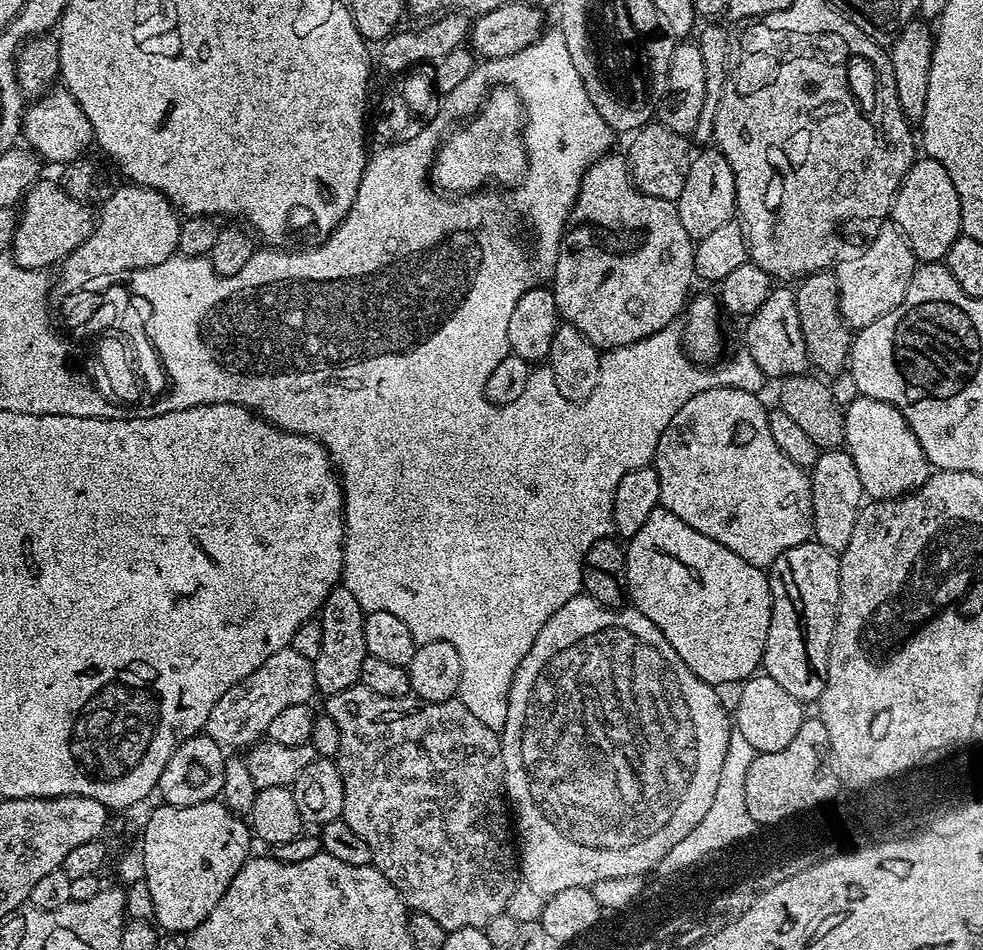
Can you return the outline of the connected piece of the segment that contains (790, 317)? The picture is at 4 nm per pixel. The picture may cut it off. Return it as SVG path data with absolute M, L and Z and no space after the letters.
M776 286L772 293L758 306L753 316L747 317L744 328L743 347L762 366L765 377L787 378L803 376L809 371L810 361L806 342L802 338L802 322L798 322L798 306L796 293L791 287Z

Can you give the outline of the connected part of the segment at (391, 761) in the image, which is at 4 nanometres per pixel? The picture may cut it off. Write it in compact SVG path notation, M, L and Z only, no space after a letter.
M362 683L350 686L350 690L342 690L338 694L327 697L323 701L323 711L334 722L338 722L338 730L342 734L342 746L338 763L342 782L346 790L344 815L342 819L358 834L358 838L366 838L366 846L370 846L372 864L390 883L400 889L400 896L404 899L412 912L430 914L438 926L442 926L448 933L459 928L482 928L488 925L490 918L498 918L509 907L508 899L512 896L516 884L518 888L518 848L514 843L514 824L510 819L510 804L504 791L504 763L500 738L495 728L488 728L459 698L443 700L442 702L423 701L411 695L398 698L386 698L382 694L374 694Z

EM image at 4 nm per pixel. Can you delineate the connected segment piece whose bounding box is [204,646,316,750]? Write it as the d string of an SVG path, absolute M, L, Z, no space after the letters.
M290 646L283 648L277 654L272 654L258 670L254 670L254 673L244 678L243 682L235 684L230 690L222 694L222 698L214 704L207 719L204 727L205 735L212 737L216 743L230 750L240 746L246 748L259 741L267 733L271 719L279 711L286 710L289 706L309 703L313 699L312 696L315 697L314 665L313 661L303 658L300 652L293 650Z

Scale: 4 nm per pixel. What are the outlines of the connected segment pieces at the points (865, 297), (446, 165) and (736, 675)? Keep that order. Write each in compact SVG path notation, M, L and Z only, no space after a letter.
M887 227L869 242L868 248L862 249L857 256L852 256L849 260L841 259L835 265L840 313L849 329L859 330L870 326L870 322L882 318L882 314L894 310L894 306L898 306L898 302L906 298L906 286L910 286L910 278L918 261L895 227Z
M512 92L498 93L485 100L475 116L461 123L457 127L461 128L441 143L430 173L437 189L460 194L465 190L483 189L487 180L512 186L524 175L528 167L528 151L524 148L520 100Z
M657 506L650 514L650 518L646 518L642 530L638 530L638 534L634 534L627 541L624 557L626 558L628 600L631 607L641 612L646 618L650 618L650 622L654 622L654 626L658 626L658 630L662 630L666 642L670 642L670 646L674 646L678 658L682 658L682 662L686 662L686 666L690 666L690 670L699 680L713 686L721 686L720 684L736 686L757 675L764 658L766 634L770 630L770 618L772 617L772 587L768 584L769 573L765 569L746 562L746 558L738 558L738 554L734 554L734 550L726 550L726 546L714 542L714 538L706 538L706 534L698 534L698 530L694 530L694 526L686 526L686 522L682 522L682 518L678 518L678 514L674 514L663 506Z

